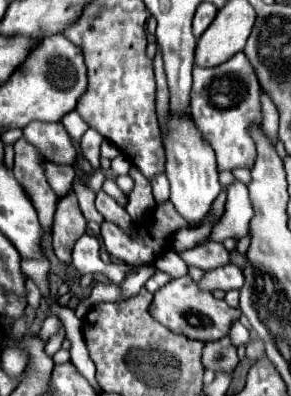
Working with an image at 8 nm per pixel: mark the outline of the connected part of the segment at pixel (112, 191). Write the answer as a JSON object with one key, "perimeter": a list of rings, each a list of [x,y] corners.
{"perimeter":[[[105,177],[105,181],[103,181],[103,191],[105,191],[107,195],[111,195],[113,199],[117,199],[117,203],[119,203],[121,207],[125,207],[125,203],[127,203],[127,195],[115,185],[115,181],[113,181],[111,177]]]}

